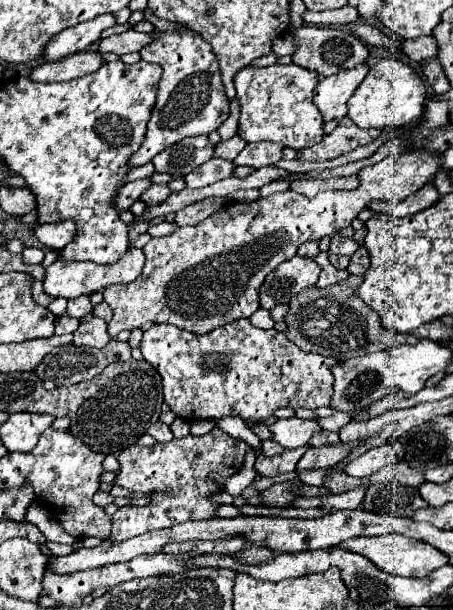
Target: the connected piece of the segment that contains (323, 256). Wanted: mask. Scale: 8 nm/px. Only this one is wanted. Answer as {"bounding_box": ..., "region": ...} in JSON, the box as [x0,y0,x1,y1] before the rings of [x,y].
{"bounding_box":[316,253,350,287],"region":[[[318,253],[316,255],[316,261],[320,263],[322,267],[322,273],[320,273],[320,279],[316,283],[316,287],[328,287],[328,285],[334,285],[334,283],[340,283],[342,279],[346,279],[350,273],[346,269],[336,269],[330,261],[328,261],[328,253]]]}

